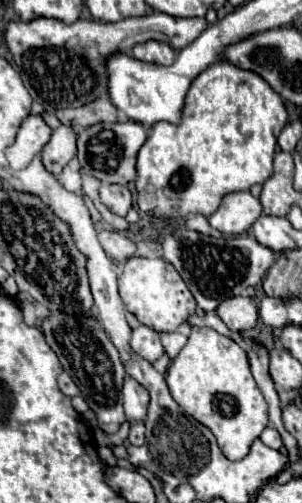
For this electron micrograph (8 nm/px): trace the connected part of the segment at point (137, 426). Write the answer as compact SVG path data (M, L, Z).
M132 423L128 439L132 445L142 445L144 443L144 423Z

